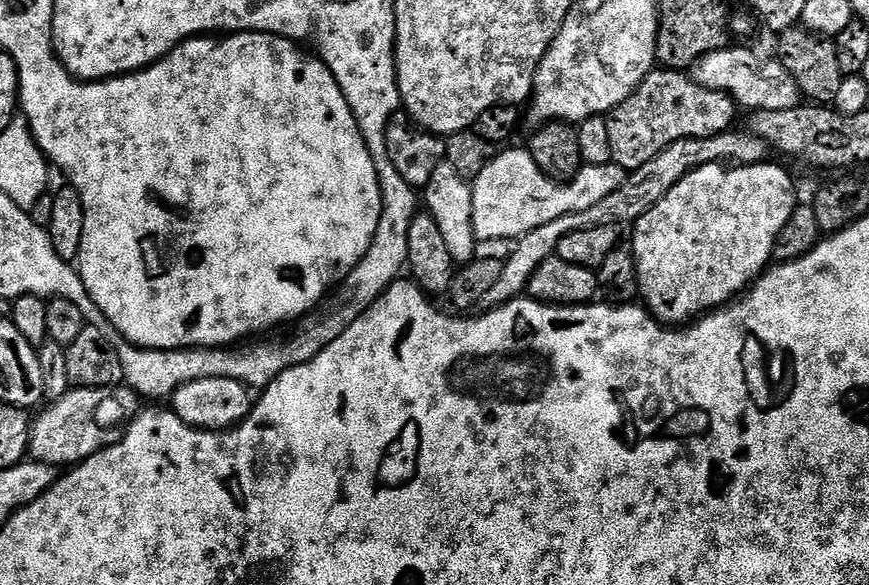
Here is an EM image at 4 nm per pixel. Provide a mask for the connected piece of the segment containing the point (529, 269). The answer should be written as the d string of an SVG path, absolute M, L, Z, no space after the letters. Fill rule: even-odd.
M729 130L722 133L721 136L711 136L701 140L686 138L674 142L669 148L662 150L662 154L658 154L658 158L650 158L650 162L646 162L646 166L629 171L624 184L618 187L618 190L609 192L606 198L602 198L602 202L590 206L590 210L572 212L568 216L554 218L554 222L546 222L546 226L538 226L538 230L530 230L526 235L519 237L514 244L516 249L504 260L502 275L498 277L498 282L490 289L489 293L482 298L479 307L484 310L497 308L523 297L534 270L538 270L538 266L542 266L542 262L546 262L546 258L556 255L558 242L562 242L562 238L566 238L566 234L574 234L574 230L586 230L603 224L631 225L638 218L642 218L642 214L646 214L646 210L650 210L655 204L662 202L662 198L666 198L666 194L670 194L670 190L674 186L678 186L678 182L682 178L686 178L686 174L690 174L696 168L721 162L735 162L737 165L747 166L763 164L769 159L770 149L763 140L759 140L747 130L736 131Z

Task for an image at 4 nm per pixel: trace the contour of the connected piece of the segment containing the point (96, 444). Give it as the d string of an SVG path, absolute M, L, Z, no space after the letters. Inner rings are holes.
M127 386L73 387L61 400L49 403L46 408L40 417L32 420L31 459L43 464L75 466L123 438L129 424L142 411L142 397Z

